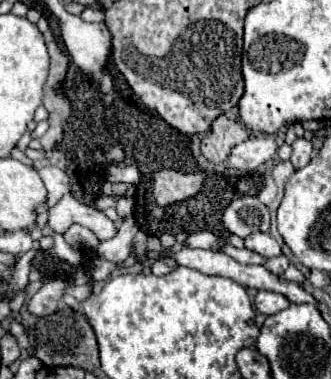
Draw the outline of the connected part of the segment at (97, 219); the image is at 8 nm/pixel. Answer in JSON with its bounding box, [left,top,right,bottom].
[48,193,118,241]

